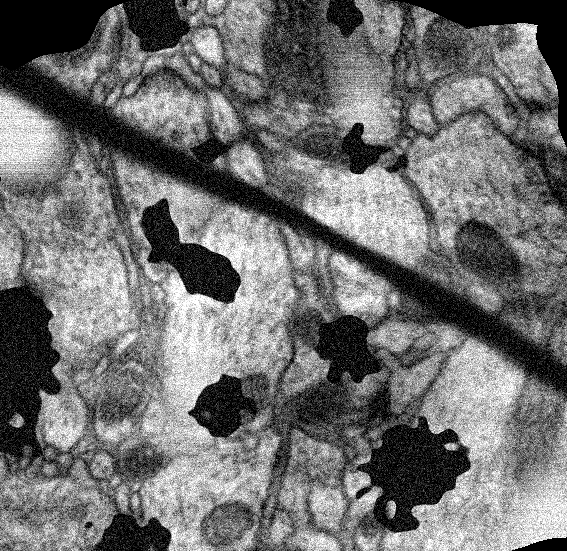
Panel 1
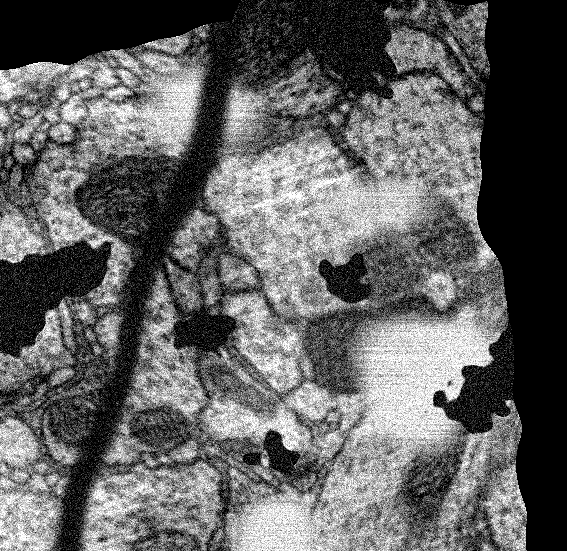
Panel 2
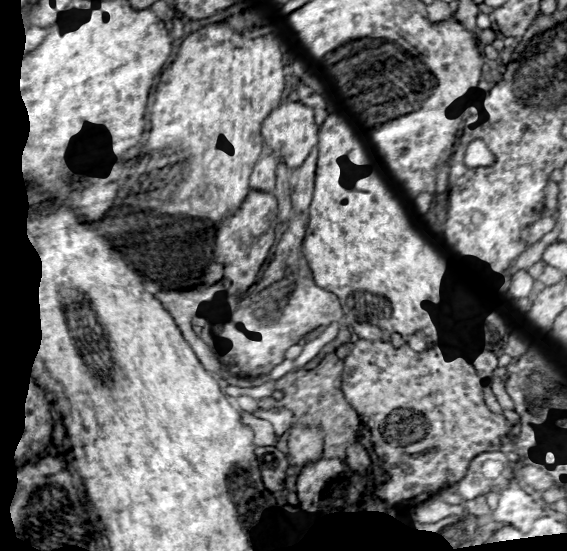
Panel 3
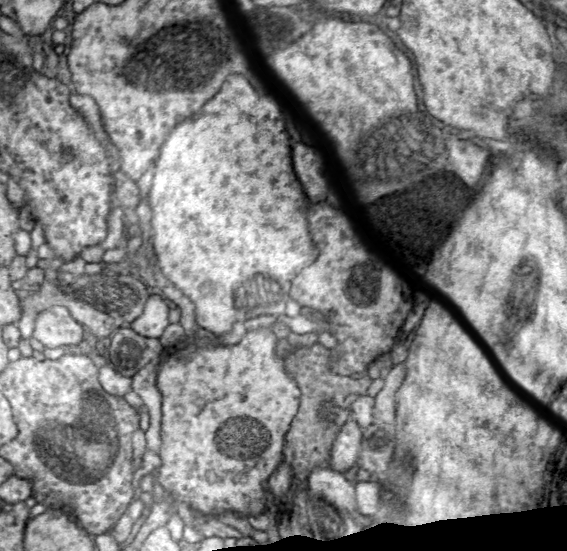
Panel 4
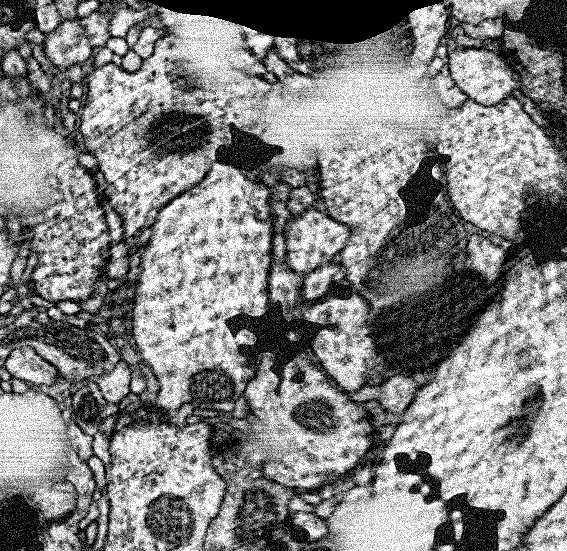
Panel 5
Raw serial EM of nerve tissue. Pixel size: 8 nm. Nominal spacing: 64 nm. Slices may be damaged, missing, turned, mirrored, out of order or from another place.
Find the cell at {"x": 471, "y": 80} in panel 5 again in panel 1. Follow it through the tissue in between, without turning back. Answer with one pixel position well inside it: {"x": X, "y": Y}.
{"x": 454, "y": 98}

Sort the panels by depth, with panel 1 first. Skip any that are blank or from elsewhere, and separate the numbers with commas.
1, 2, 3, 4, 5

